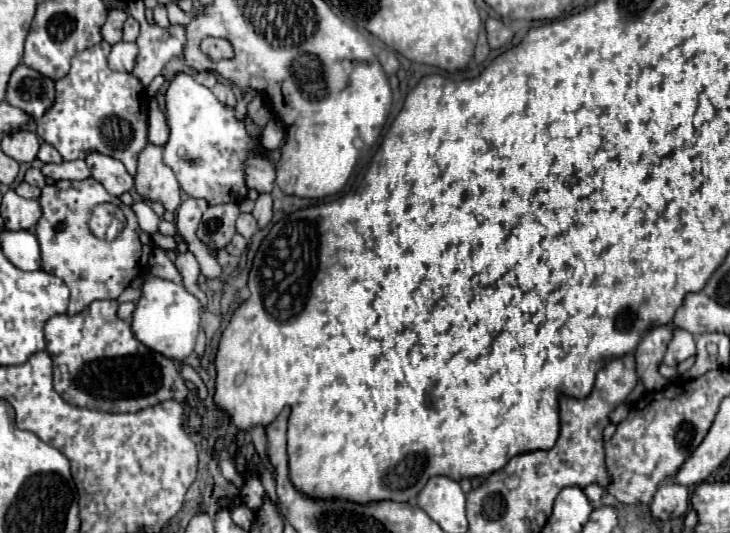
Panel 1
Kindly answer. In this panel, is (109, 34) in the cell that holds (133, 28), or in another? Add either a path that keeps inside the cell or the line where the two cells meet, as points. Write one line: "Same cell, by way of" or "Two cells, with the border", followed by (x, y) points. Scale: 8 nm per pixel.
Two cells, with the border (123, 40), (122, 37), (124, 23), (129, 16)

